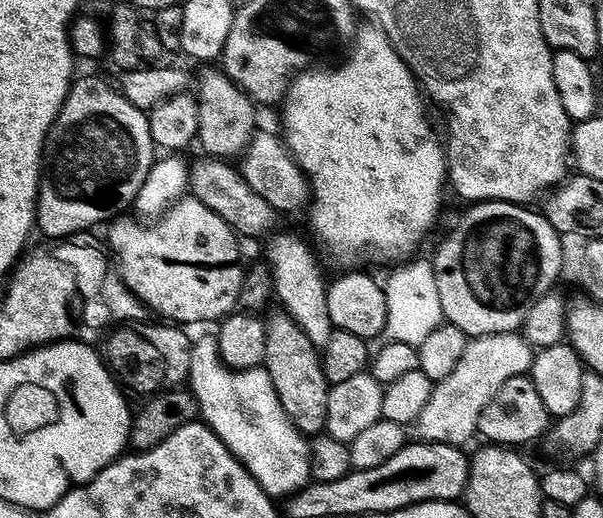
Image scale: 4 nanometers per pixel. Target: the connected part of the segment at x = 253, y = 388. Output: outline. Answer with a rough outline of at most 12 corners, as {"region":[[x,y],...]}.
{"region":[[191,348],[201,420],[271,498],[311,480],[266,369]]}

